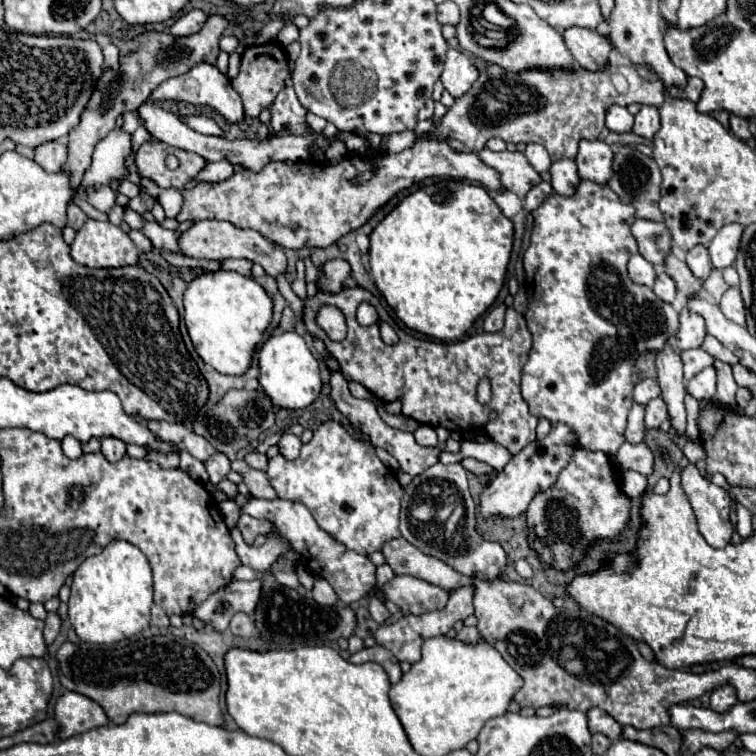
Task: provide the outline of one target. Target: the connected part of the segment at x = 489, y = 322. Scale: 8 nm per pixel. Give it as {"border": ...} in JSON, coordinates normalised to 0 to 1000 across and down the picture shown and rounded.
{"border":[[[667,401],[656,403],[653,409],[648,409],[643,414],[643,419],[640,419],[640,438],[648,438],[648,440],[661,438],[664,430],[667,430],[667,414],[669,414],[669,403]]]}

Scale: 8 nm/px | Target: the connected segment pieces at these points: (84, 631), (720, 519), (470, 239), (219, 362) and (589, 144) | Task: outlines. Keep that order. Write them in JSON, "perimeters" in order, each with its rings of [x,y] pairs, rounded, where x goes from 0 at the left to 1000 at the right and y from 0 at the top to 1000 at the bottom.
{"perimeters":[[[[151,713],[132,734],[116,737],[95,761],[90,819],[108,848],[153,851],[196,829],[201,803],[201,750],[175,718]]],[[[907,615],[899,623],[899,642],[902,642],[902,647],[905,647],[905,652],[907,652],[907,657],[910,657],[913,668],[915,668],[915,676],[921,681],[921,692],[923,692],[926,708],[942,724],[960,724],[966,718],[968,702],[971,702],[971,697],[968,697],[966,687],[963,687],[963,681],[966,681],[966,657],[963,657],[963,652],[958,647],[947,644],[942,636],[937,636],[923,623],[921,615]]],[[[587,237],[579,242],[569,242],[556,247],[553,253],[537,258],[534,263],[526,266],[526,271],[495,300],[495,306],[489,308],[489,361],[495,366],[495,374],[500,380],[500,385],[505,388],[505,393],[511,396],[511,401],[516,403],[516,409],[524,414],[524,419],[545,438],[553,438],[558,443],[566,443],[571,448],[579,451],[603,451],[608,448],[622,433],[624,427],[653,401],[653,396],[659,393],[664,374],[667,374],[667,364],[669,364],[669,351],[675,343],[675,332],[677,332],[677,313],[680,313],[680,303],[677,303],[677,292],[672,287],[667,287],[667,282],[659,276],[659,271],[648,263],[646,253],[635,245],[624,245],[616,239],[603,239],[603,237]]],[[[286,358],[262,364],[243,388],[243,427],[259,467],[270,480],[296,496],[320,496],[331,485],[333,467],[360,422],[360,396],[331,366]]],[[[767,187],[762,218],[767,237],[778,237],[786,242],[802,242],[810,231],[810,194],[799,187]]]]}

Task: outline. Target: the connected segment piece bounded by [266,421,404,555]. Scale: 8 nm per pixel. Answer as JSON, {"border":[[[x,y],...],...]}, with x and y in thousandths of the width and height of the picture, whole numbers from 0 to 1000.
{"border":[[[444,557],[426,560],[413,581],[399,589],[394,607],[381,610],[370,599],[360,604],[352,628],[370,660],[405,668],[423,700],[466,729],[487,734],[503,729],[511,716],[529,710],[526,679],[534,647],[497,604],[492,586],[466,581]]]}

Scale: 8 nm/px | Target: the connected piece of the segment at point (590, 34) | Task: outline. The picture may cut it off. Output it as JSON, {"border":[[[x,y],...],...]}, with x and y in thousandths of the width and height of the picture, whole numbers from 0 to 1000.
{"border":[[[751,36],[743,41],[743,49],[767,89],[786,94],[804,83],[807,54],[788,41],[772,36]]]}

